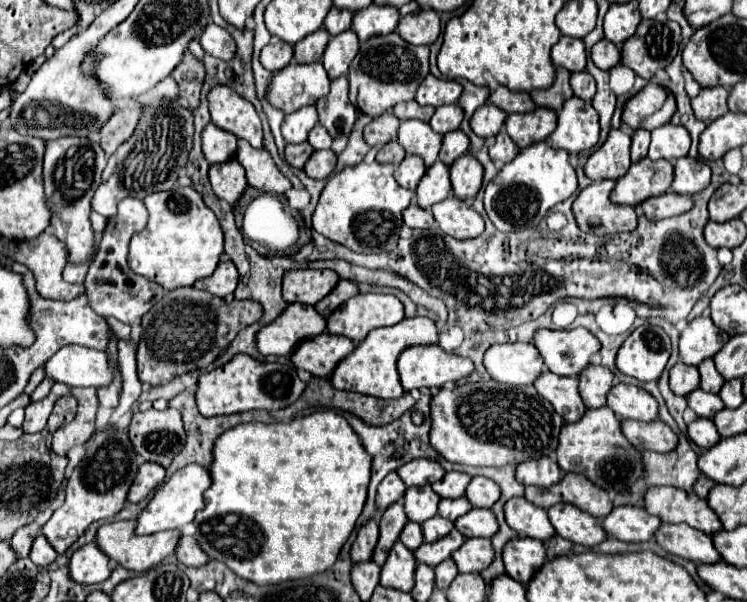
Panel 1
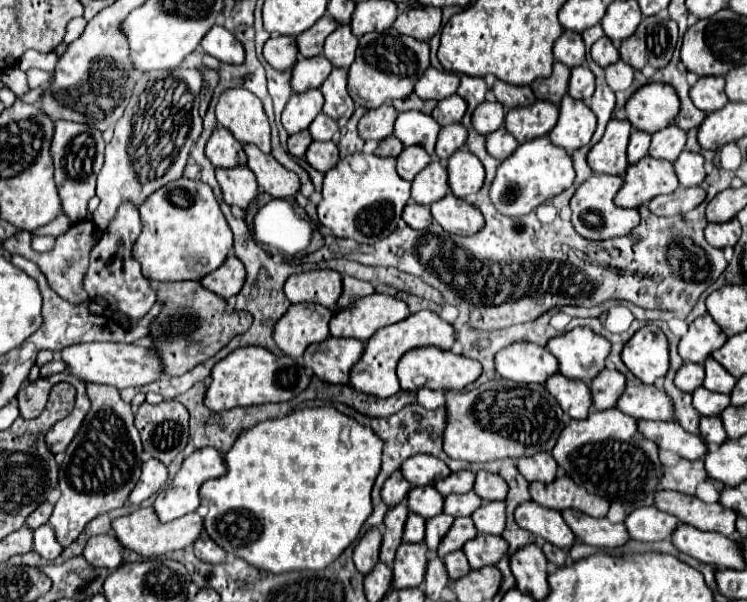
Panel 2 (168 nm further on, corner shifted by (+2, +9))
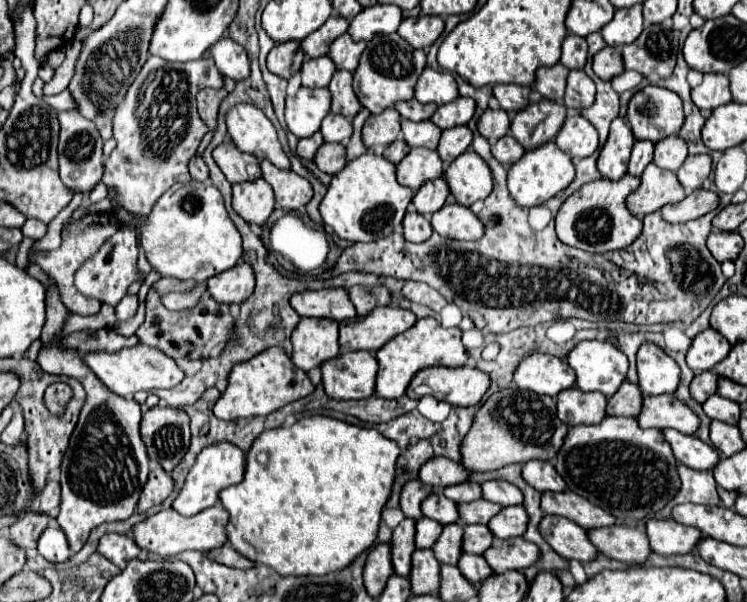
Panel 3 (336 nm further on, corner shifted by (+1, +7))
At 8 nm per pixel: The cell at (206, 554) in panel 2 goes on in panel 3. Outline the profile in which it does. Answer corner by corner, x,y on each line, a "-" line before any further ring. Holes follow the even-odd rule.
224,545
224,547
220,547
220,549
210,551
210,553
208,553
208,557
210,557
210,559
214,559
214,561
218,561
218,563
222,563
222,565
236,567
236,569
250,569
250,567
254,567
254,565
256,565
256,563
252,563
250,559
242,557
238,551
230,549
230,545

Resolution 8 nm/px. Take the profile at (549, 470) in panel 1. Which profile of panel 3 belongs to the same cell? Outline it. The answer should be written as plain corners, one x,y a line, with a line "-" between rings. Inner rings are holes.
528,461
522,467
522,477
540,493
546,493
546,491
560,493
566,489
564,479
556,473
556,469
550,461

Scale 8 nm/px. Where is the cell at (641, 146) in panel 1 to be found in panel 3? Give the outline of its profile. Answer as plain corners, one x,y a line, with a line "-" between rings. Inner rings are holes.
636,141
634,149
632,149
628,173
640,177
644,173
646,165
652,163
652,155
654,155
654,143
650,143
650,141

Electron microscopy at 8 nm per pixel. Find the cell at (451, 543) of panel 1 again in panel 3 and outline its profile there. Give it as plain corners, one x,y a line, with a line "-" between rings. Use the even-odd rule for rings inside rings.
466,525
464,527
464,551
482,555
494,543
494,535
486,525

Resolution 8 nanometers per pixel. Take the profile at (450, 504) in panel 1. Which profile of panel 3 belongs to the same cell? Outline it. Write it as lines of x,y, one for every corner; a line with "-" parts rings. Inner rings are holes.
478,499
478,501
458,505
462,523
480,523
480,525
488,525
488,521
496,513
500,513
500,509
502,509
502,505
496,505
496,503
486,501
486,499

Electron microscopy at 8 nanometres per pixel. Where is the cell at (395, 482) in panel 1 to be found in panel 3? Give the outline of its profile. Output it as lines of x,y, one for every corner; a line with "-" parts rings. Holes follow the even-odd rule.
408,481
406,487
402,489
402,495
400,495
400,509
406,517
410,519
420,519
422,517
422,511
420,511
420,505
422,501
434,493
434,487
432,485
426,485
422,481

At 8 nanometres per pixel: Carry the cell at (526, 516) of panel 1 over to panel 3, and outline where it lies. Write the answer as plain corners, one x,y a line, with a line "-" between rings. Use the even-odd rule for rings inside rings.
546,515
540,523
540,533
548,541
548,545
564,559
586,563
594,561
598,555
598,549
590,543
588,533
584,529
578,529
578,525
564,517

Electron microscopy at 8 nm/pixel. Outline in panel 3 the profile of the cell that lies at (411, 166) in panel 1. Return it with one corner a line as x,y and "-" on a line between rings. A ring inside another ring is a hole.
422,147
410,149
410,153
396,167
398,167
398,183
414,191
418,191
422,183
444,175
442,159
438,157
438,153

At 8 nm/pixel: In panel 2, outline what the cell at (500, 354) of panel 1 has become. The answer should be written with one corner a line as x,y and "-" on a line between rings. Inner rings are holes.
511,343
495,355
495,369
503,379
517,383
545,383
545,379
557,373
557,359
541,345
535,343

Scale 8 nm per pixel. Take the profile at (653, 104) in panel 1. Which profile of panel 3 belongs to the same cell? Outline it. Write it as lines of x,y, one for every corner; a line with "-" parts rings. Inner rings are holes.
648,85
634,93
626,117
636,139
658,143
682,129
684,107
674,91

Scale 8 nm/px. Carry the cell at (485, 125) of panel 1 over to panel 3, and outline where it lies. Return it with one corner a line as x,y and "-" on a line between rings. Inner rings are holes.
486,109
478,119
478,131
484,139
500,139
510,129
510,117
504,109

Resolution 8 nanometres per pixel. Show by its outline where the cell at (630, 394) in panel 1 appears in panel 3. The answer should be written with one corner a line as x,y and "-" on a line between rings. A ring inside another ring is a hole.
674,395
644,397
638,423
642,429
676,429
684,435
694,435
700,427
700,419
692,413
692,409
678,401

